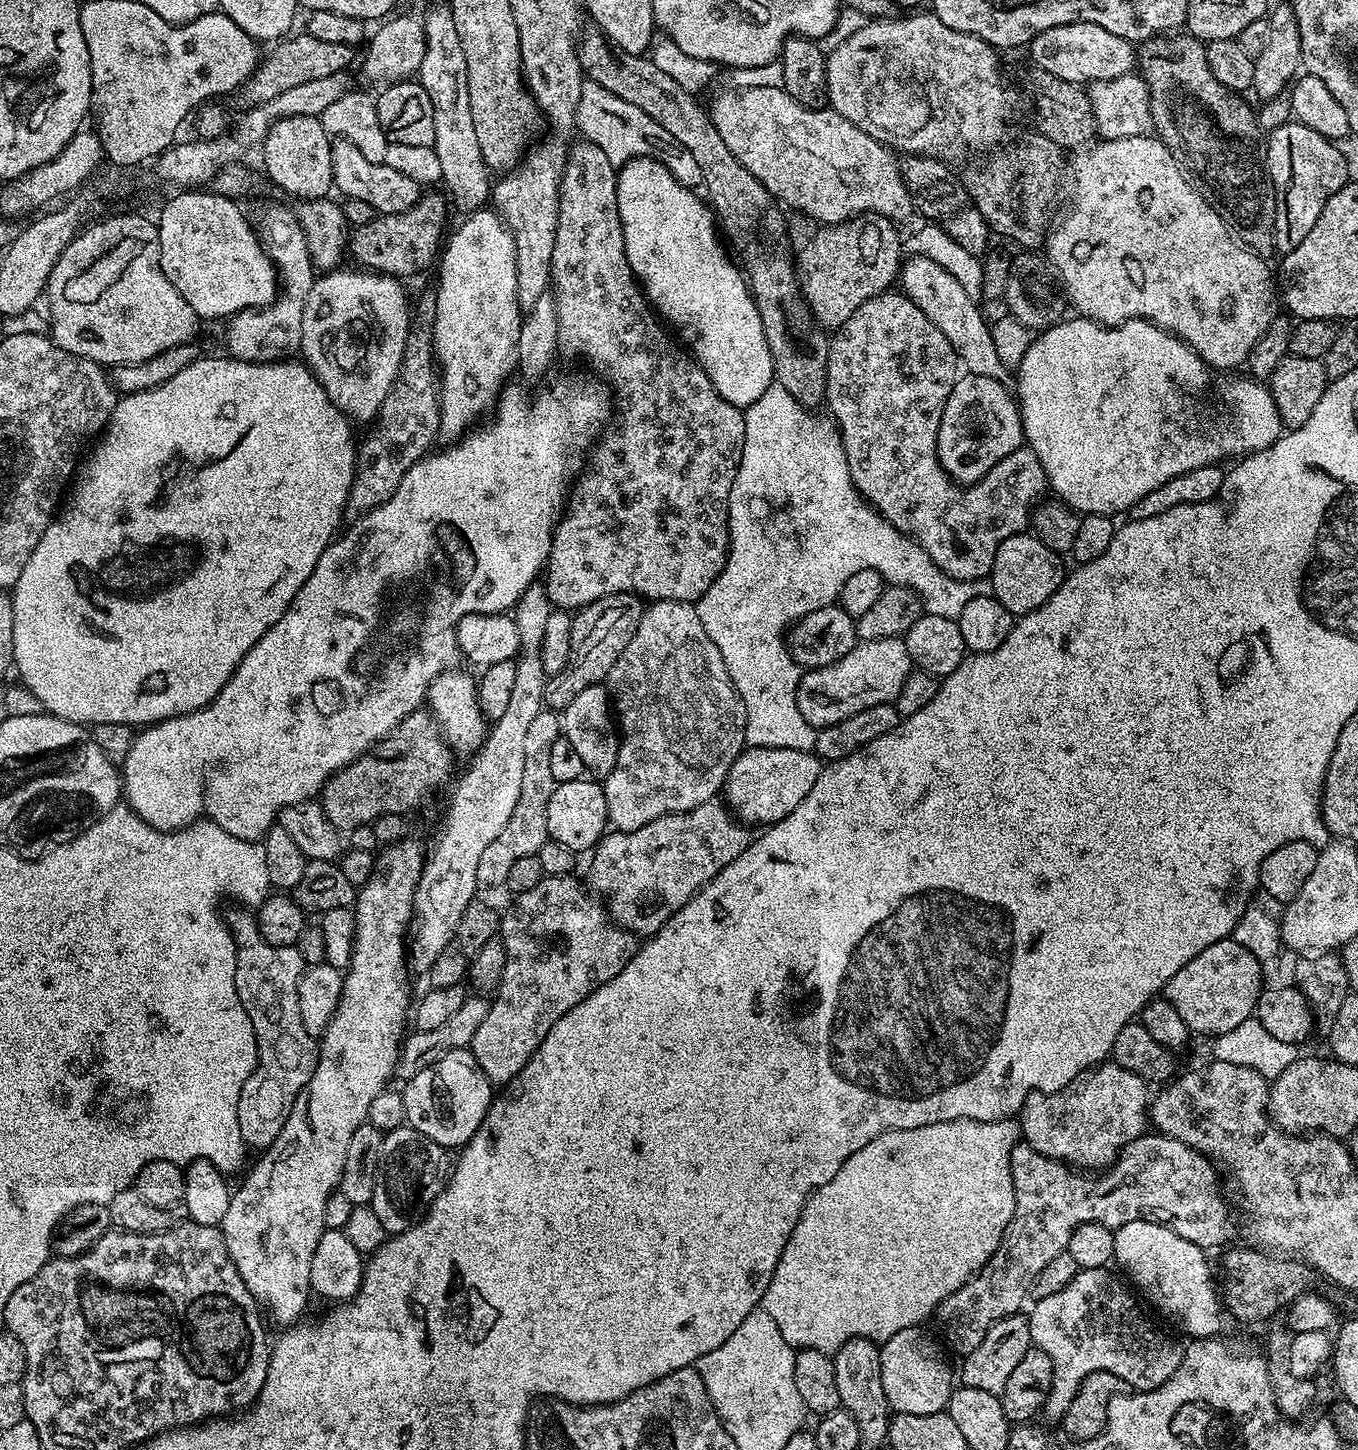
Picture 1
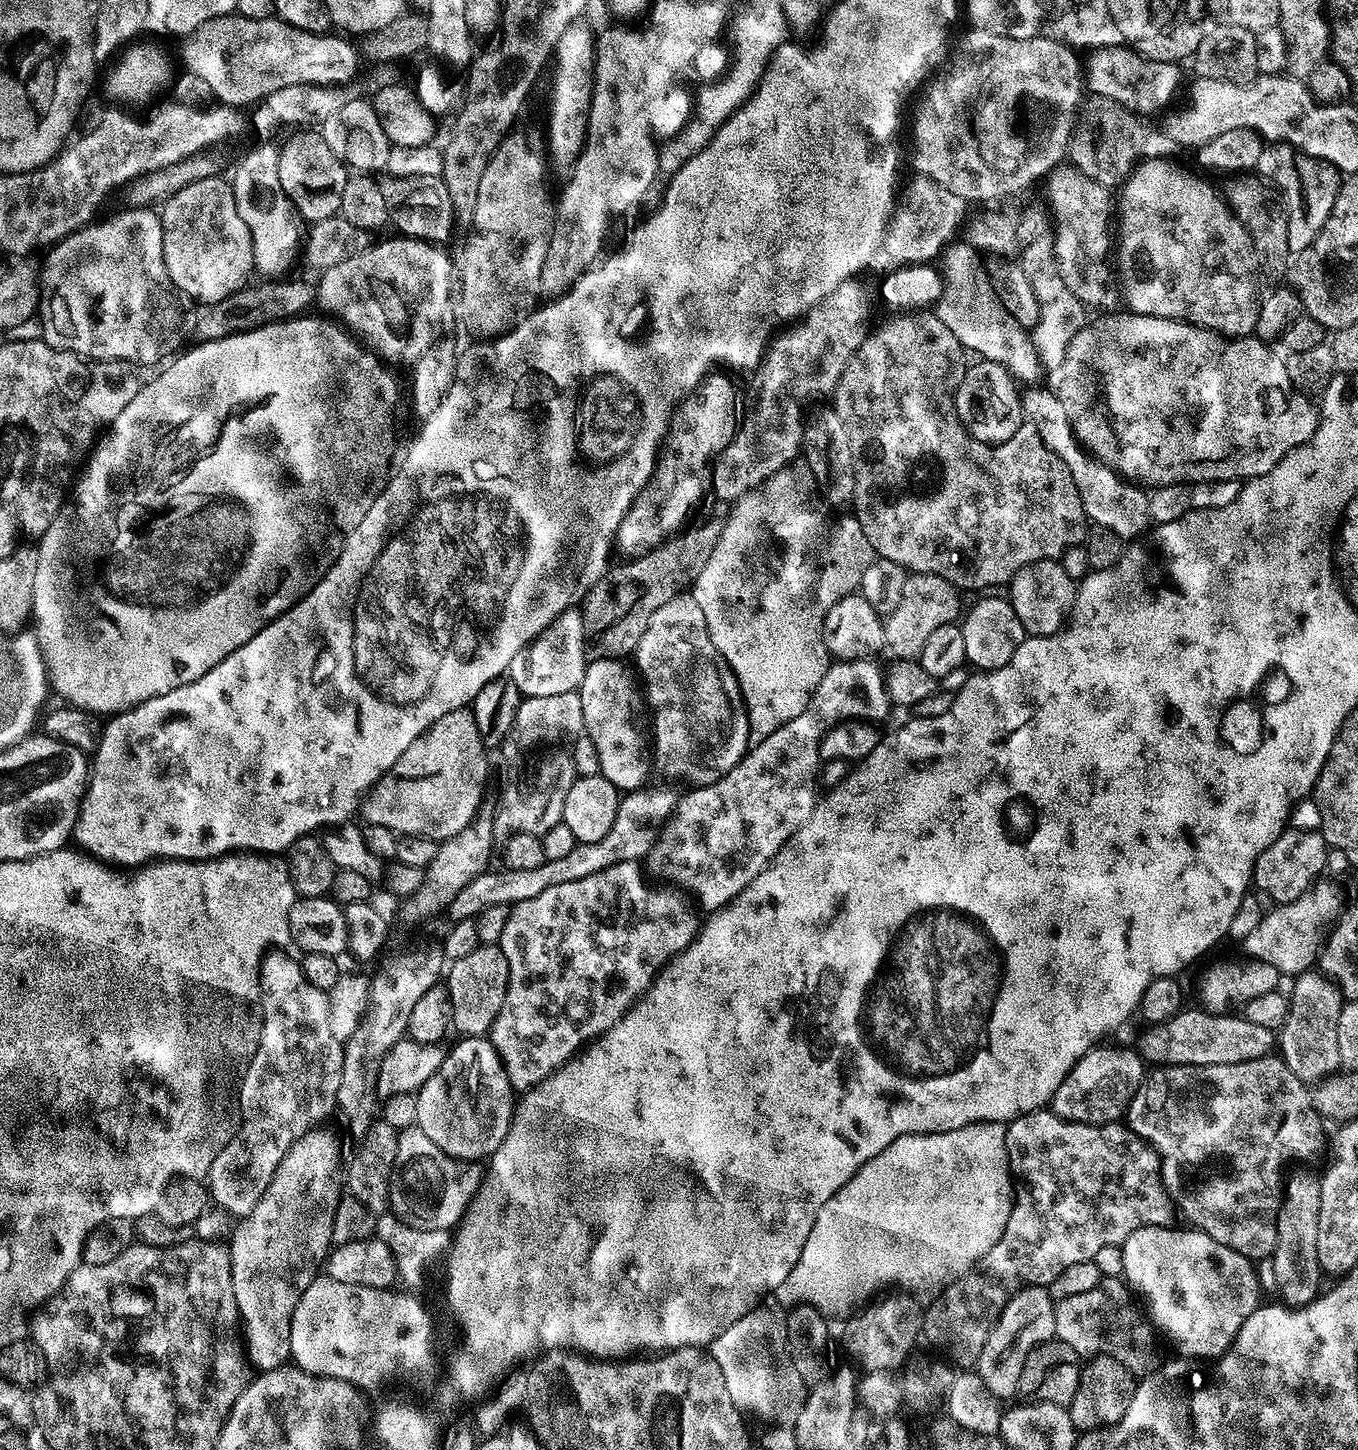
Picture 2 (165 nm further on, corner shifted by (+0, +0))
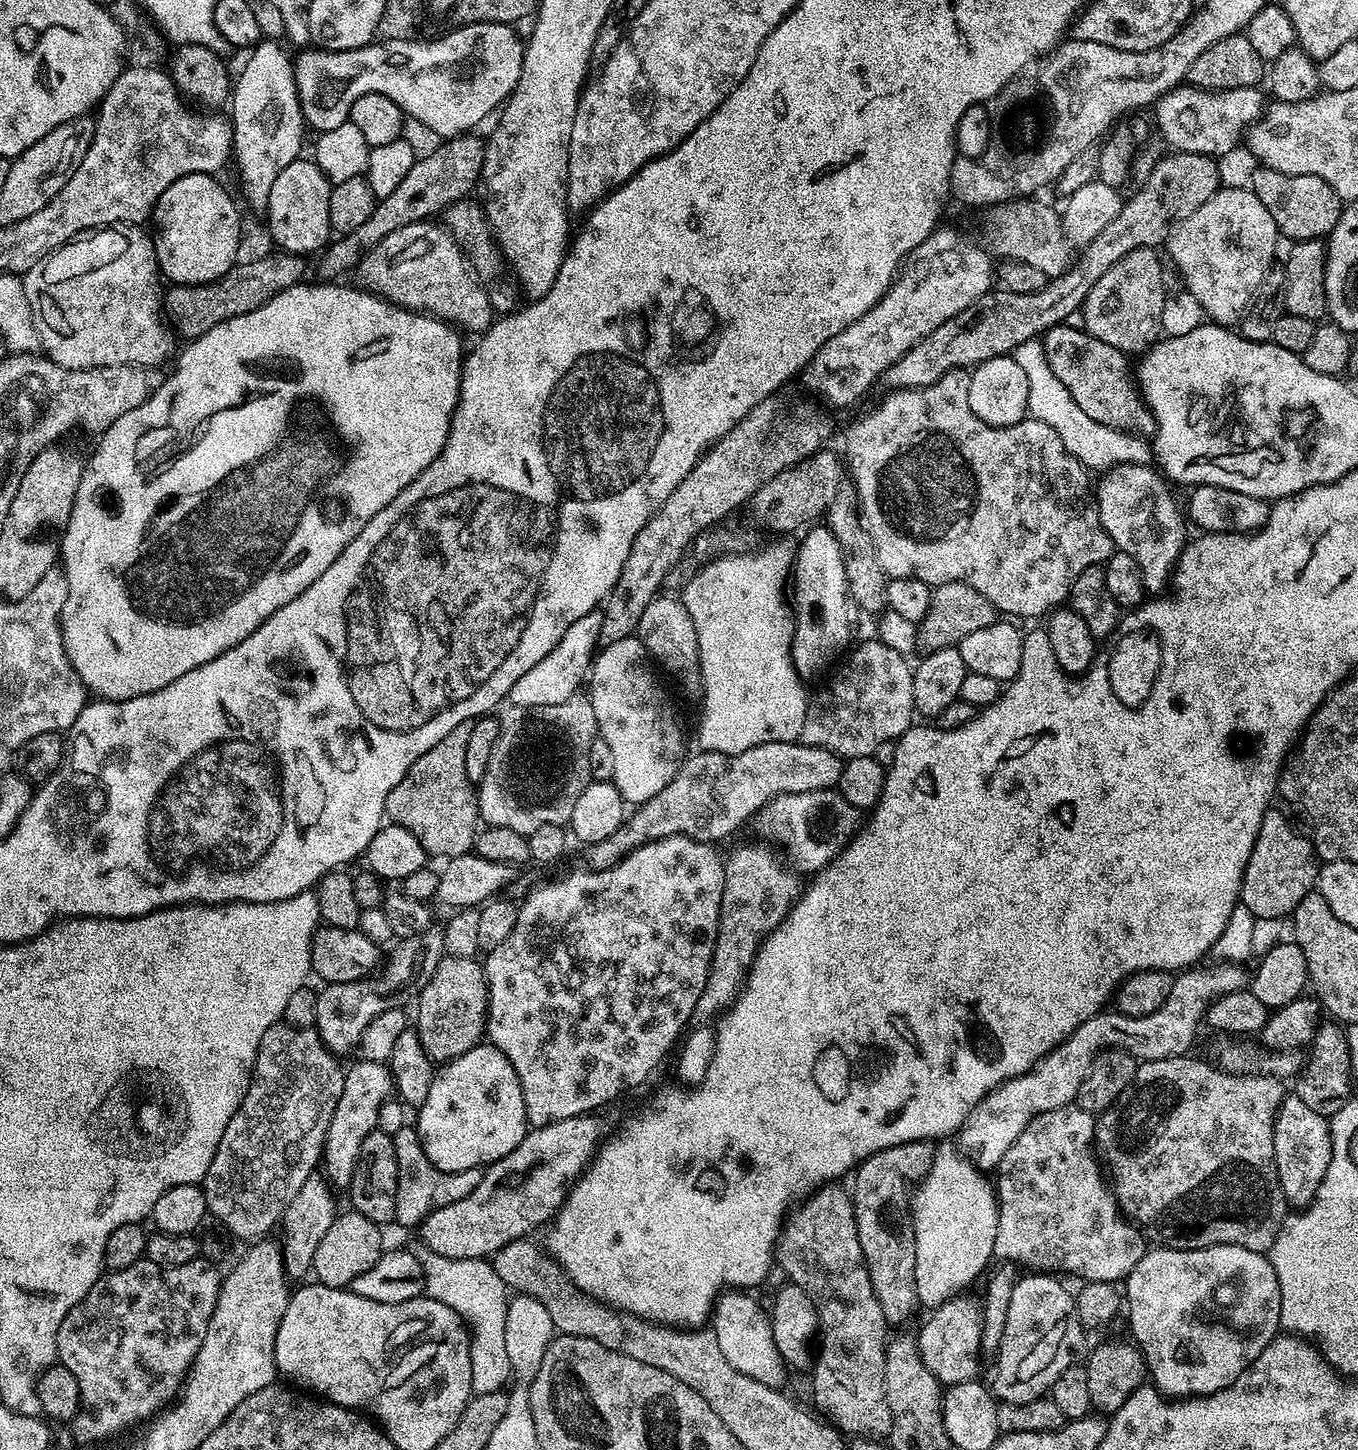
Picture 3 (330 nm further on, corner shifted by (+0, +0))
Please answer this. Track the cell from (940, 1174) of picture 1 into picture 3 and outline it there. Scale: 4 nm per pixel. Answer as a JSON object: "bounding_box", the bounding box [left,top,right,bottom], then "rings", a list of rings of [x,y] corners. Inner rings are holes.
{"bounding_box":[910,1147,1000,1309],"rings":[[[955,1147],[936,1148],[936,1157],[928,1167],[923,1180],[915,1185],[910,1196],[910,1215],[914,1242],[916,1243],[916,1298],[925,1309],[937,1308],[952,1296],[959,1296],[967,1284],[976,1280],[976,1275],[993,1263],[994,1238],[998,1234],[998,1214],[1000,1209],[993,1188],[981,1171],[964,1152]]]}

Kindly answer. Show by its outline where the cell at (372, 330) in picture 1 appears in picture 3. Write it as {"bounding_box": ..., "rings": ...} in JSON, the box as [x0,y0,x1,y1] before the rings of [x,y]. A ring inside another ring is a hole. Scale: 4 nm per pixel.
{"bounding_box":[354,222,494,334],"rings":[[[436,222],[402,226],[402,230],[386,234],[378,246],[360,259],[354,276],[360,279],[357,281],[364,291],[373,292],[400,308],[423,310],[465,333],[483,334],[494,319],[487,287],[476,275],[448,229]]]}

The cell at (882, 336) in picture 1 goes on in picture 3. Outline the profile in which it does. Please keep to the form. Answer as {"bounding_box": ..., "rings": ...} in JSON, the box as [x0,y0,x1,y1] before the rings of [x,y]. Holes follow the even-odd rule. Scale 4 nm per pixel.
{"bounding_box":[846,368,1114,617],"rings":[[[963,368],[950,369],[942,374],[940,378],[932,385],[926,385],[924,388],[898,388],[887,393],[889,395],[881,404],[873,406],[869,412],[864,412],[852,425],[848,428],[848,460],[846,456],[846,468],[852,471],[850,483],[856,488],[856,498],[860,510],[860,521],[864,524],[864,529],[868,532],[868,539],[874,542],[874,554],[878,554],[878,562],[882,566],[885,576],[889,578],[918,578],[922,582],[930,585],[945,584],[946,582],[963,582],[966,586],[974,586],[974,590],[978,590],[978,594],[982,594],[996,607],[997,613],[1004,614],[1009,612],[1012,616],[1041,616],[1047,617],[1053,610],[1061,607],[1071,597],[1072,587],[1074,586],[1074,578],[1078,578],[1078,574],[1082,574],[1082,570],[1086,570],[1095,564],[1103,566],[1109,558],[1112,557],[1114,545],[1110,534],[1106,534],[1106,530],[1100,521],[1098,506],[1096,505],[1096,497],[1094,495],[1094,484],[1088,476],[1089,469],[1080,463],[1078,458],[1074,458],[1074,454],[1070,454],[1070,450],[1066,450],[1066,446],[1062,442],[1062,438],[1058,438],[1058,434],[1054,434],[1054,430],[1050,426],[1046,426],[1046,422],[1041,420],[1033,420],[1025,418],[1011,424],[1005,428],[995,428],[986,422],[982,422],[982,418],[978,418],[978,414],[974,414],[974,410],[970,410],[970,375]]]}

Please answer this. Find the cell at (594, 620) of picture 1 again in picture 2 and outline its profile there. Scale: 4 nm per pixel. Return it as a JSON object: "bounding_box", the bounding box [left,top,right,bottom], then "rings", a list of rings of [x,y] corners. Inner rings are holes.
{"bounding_box":[590,520,724,660],"rings":[[[704,520],[693,528],[677,531],[664,543],[650,549],[644,556],[629,559],[628,564],[611,567],[608,572],[609,587],[616,588],[625,599],[632,601],[629,611],[618,622],[602,630],[597,636],[591,637],[590,652],[597,660],[615,660],[633,655],[646,630],[646,622],[650,622],[650,614],[658,610],[658,606],[666,606],[670,598],[687,593],[692,584],[702,574],[706,562],[718,538],[724,529],[724,520]]]}

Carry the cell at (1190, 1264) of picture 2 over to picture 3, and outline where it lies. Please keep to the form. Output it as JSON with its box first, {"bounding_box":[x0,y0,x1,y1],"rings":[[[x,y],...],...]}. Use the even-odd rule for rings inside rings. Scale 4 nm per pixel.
{"bounding_box":[1126,1244,1280,1397],"rings":[[[1233,1244],[1190,1250],[1156,1246],[1145,1251],[1126,1279],[1126,1316],[1128,1312],[1131,1339],[1144,1356],[1144,1366],[1151,1383],[1165,1397],[1209,1396],[1230,1386],[1278,1334],[1280,1287],[1272,1261],[1265,1253]]]}

